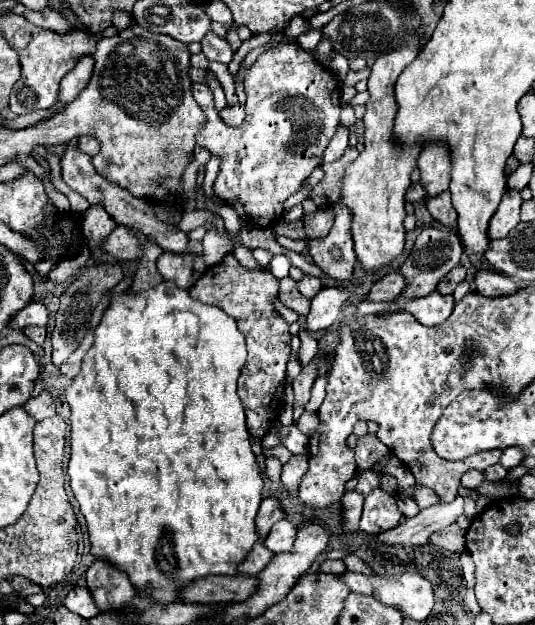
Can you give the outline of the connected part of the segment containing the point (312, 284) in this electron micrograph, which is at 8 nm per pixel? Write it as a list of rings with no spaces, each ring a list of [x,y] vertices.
[[[306,275],[302,281],[298,281],[298,289],[300,289],[300,293],[302,293],[304,297],[312,299],[312,297],[322,289],[322,283],[320,283],[320,279]]]

